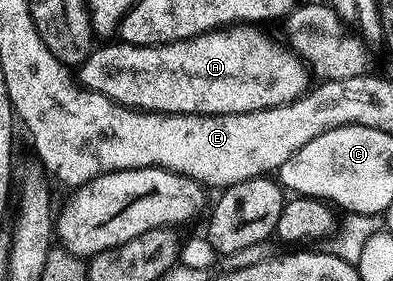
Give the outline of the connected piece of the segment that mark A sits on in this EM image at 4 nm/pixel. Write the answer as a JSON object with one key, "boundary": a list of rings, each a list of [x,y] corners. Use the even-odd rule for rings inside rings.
{"boundary":[[[240,23],[222,29],[214,29],[210,33],[202,33],[197,37],[190,37],[185,41],[174,41],[169,45],[125,45],[122,43],[103,43],[100,47],[92,48],[91,54],[78,66],[77,81],[84,90],[100,93],[108,97],[111,101],[116,101],[119,105],[124,105],[128,109],[134,109],[145,113],[248,113],[249,111],[261,111],[269,107],[277,107],[278,105],[290,105],[298,97],[302,97],[308,92],[307,77],[309,71],[307,67],[295,56],[294,52],[281,49],[274,45],[265,34],[262,28],[256,27],[251,23]]]}

